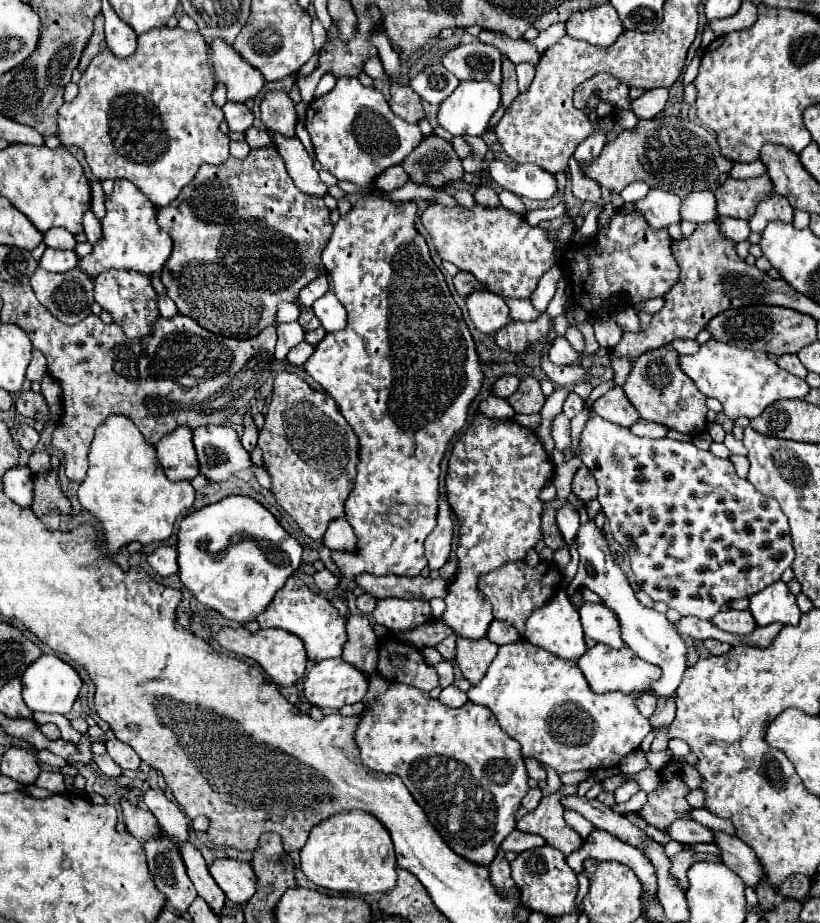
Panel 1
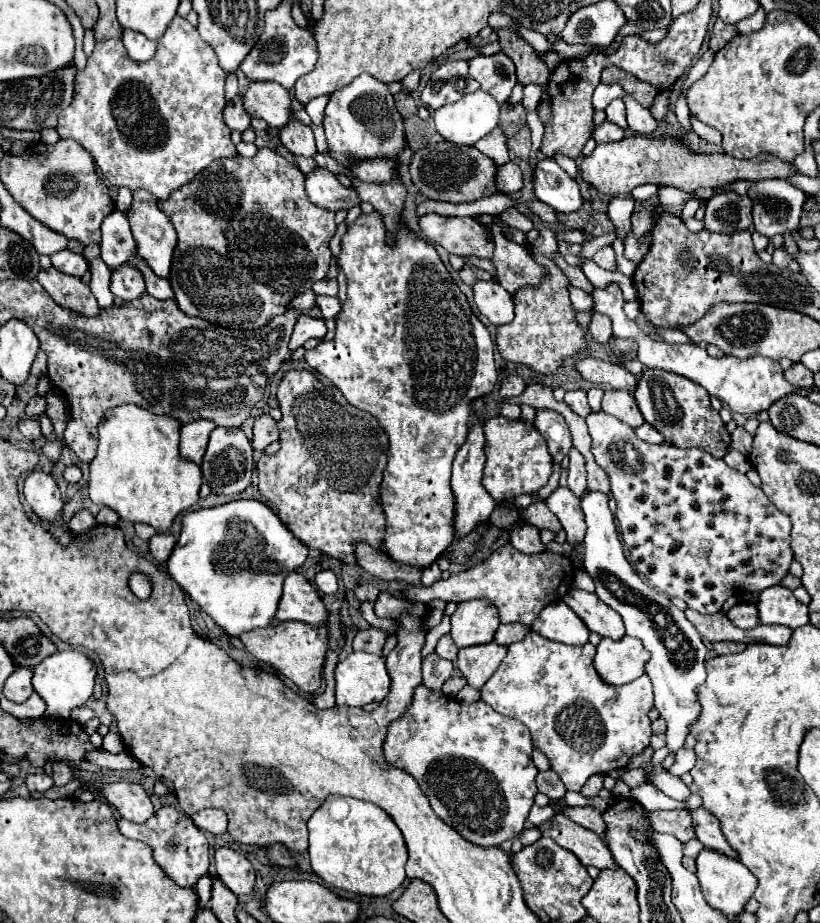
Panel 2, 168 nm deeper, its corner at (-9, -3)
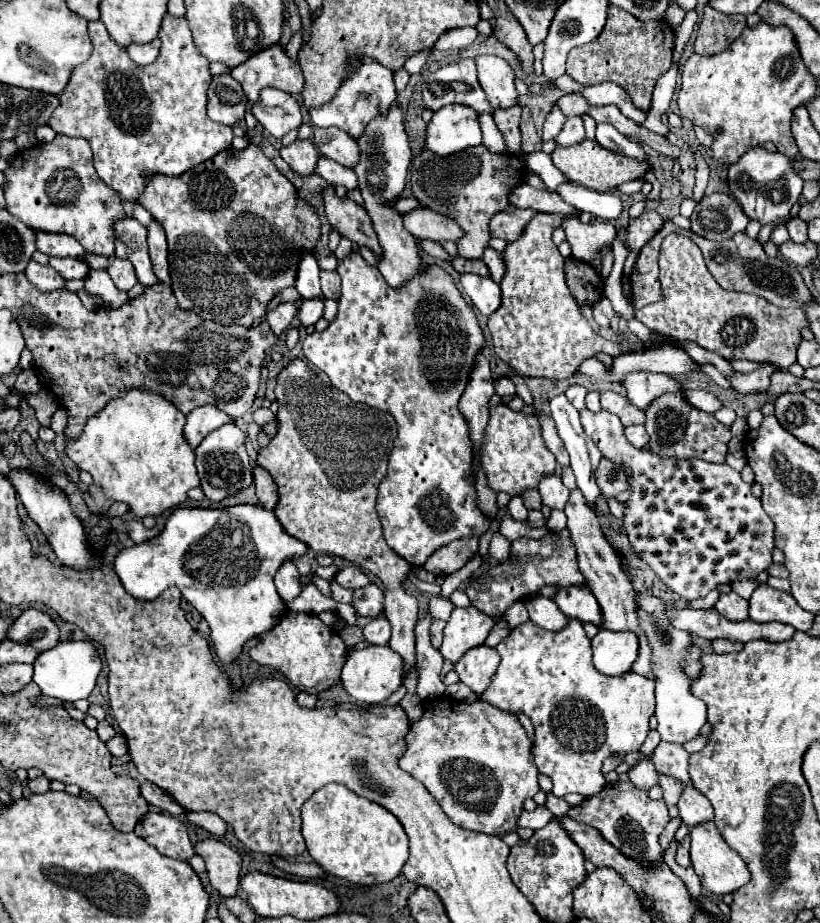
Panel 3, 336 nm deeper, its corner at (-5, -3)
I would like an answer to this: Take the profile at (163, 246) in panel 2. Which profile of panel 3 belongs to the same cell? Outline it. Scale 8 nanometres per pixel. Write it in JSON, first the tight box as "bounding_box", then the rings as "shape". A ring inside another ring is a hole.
{"bounding_box":[148,222,170,284],"shape":[[[152,222],[148,226],[148,248],[150,248],[150,260],[154,266],[154,274],[160,282],[170,284],[170,270],[168,270],[168,244],[164,228],[160,228],[158,222]]]}

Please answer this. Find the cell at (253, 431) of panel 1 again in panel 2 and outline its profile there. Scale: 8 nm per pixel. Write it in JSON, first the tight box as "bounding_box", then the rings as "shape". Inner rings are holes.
{"bounding_box":[252,414,278,450],"shape":[[[262,414],[254,422],[254,438],[252,438],[252,448],[254,450],[264,450],[268,444],[278,440],[278,428],[276,422],[268,416]]]}

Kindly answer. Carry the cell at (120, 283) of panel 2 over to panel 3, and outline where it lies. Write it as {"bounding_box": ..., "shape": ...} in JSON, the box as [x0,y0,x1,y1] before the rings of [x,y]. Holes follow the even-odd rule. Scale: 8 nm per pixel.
{"bounding_box":[108,258,138,290],"shape":[[[112,258],[110,266],[108,266],[108,274],[110,274],[112,282],[120,290],[130,290],[138,282],[134,266],[128,260],[124,260],[124,258]]]}

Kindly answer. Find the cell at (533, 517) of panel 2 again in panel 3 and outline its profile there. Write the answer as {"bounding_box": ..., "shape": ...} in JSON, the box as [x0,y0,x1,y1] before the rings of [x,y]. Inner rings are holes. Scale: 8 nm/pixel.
{"bounding_box":[520,488,542,510],"shape":[[[536,488],[524,490],[520,496],[522,496],[522,502],[524,502],[524,506],[526,506],[528,510],[540,510],[542,500],[540,500],[540,494],[536,492]]]}

